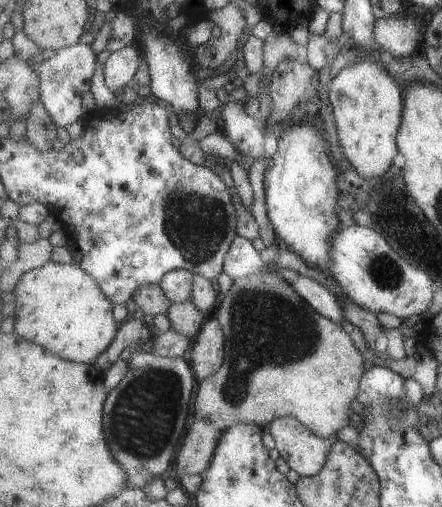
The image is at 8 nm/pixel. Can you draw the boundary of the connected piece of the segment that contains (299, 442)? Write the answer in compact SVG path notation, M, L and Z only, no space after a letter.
M294 417L276 419L268 426L280 456L301 477L313 477L323 470L335 446L332 437L312 432Z

